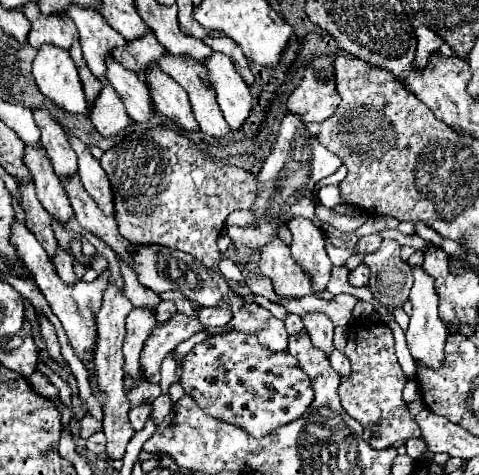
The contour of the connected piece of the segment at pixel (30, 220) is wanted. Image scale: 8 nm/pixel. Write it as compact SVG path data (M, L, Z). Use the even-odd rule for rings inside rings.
M30 184L20 186L20 194L22 194L22 208L26 212L28 230L36 236L36 240L52 256L56 252L56 248L58 248L54 228L52 228L52 216L44 210L44 206L40 206L40 202L36 198L36 192L34 192L34 188Z

